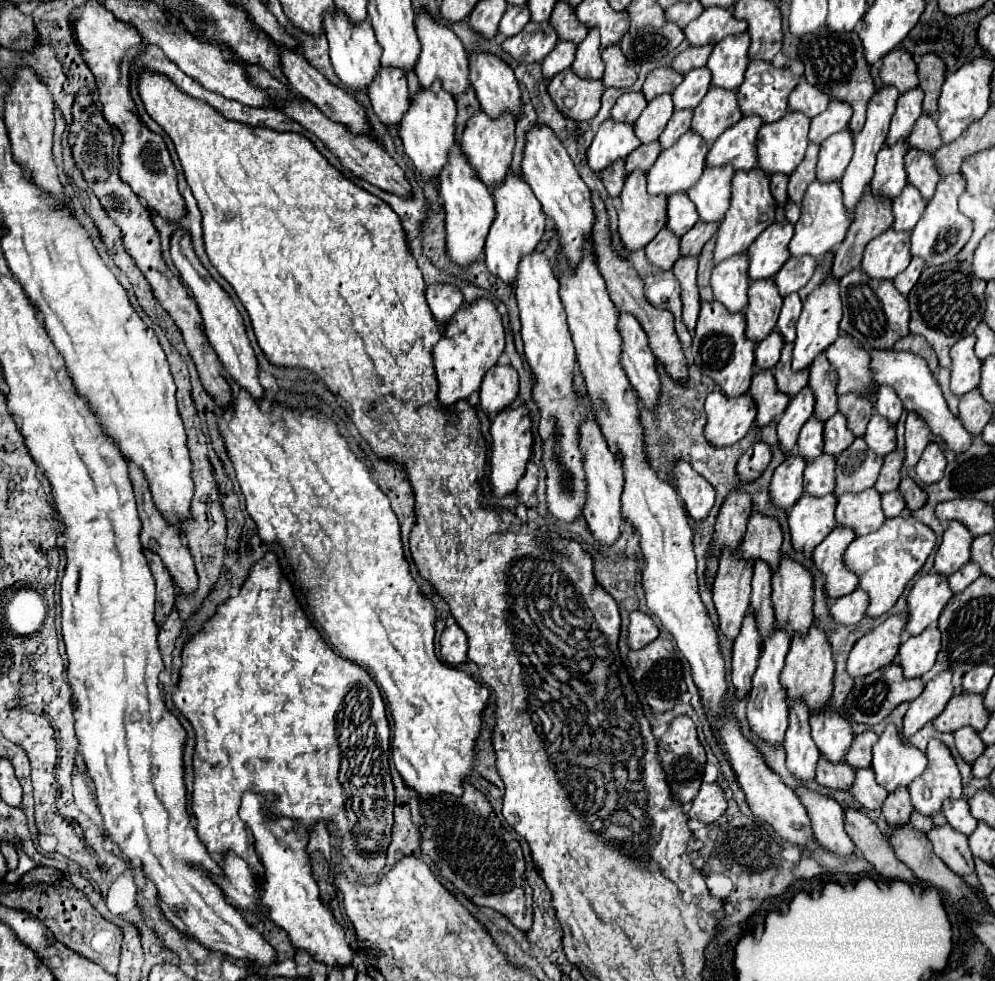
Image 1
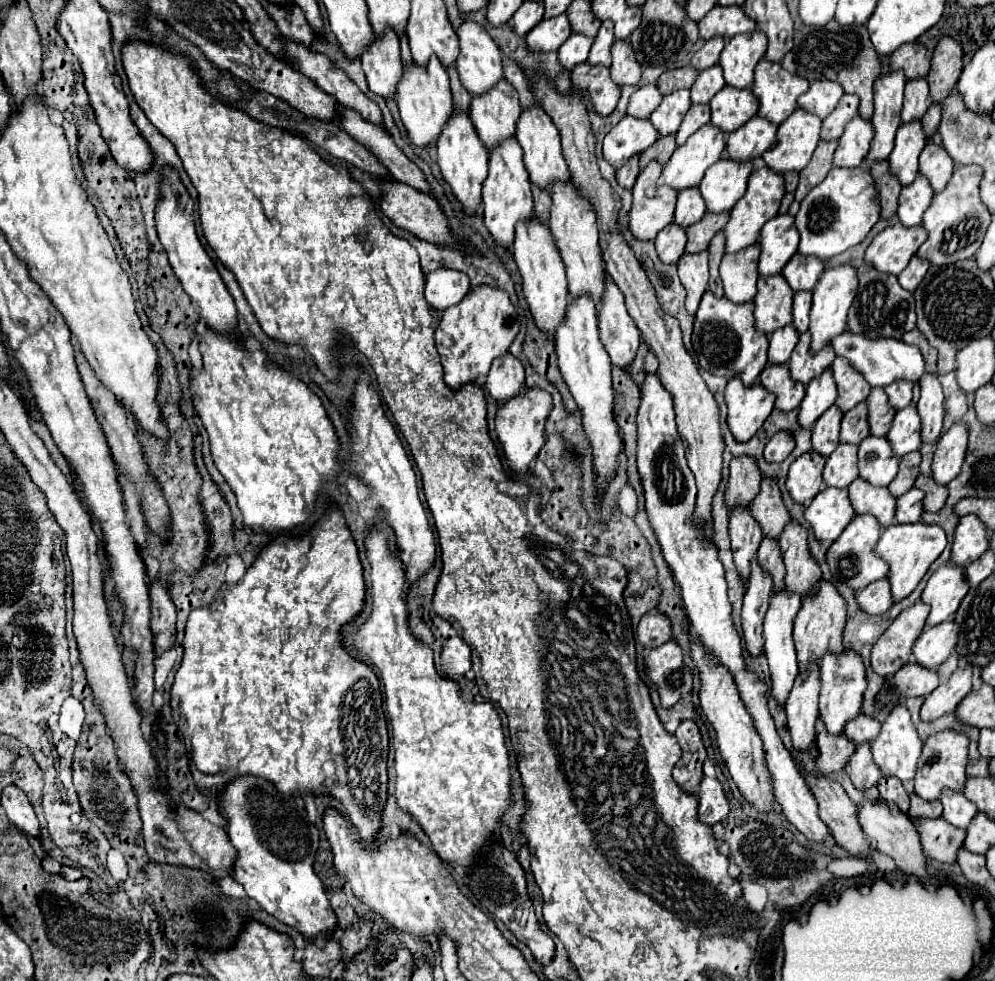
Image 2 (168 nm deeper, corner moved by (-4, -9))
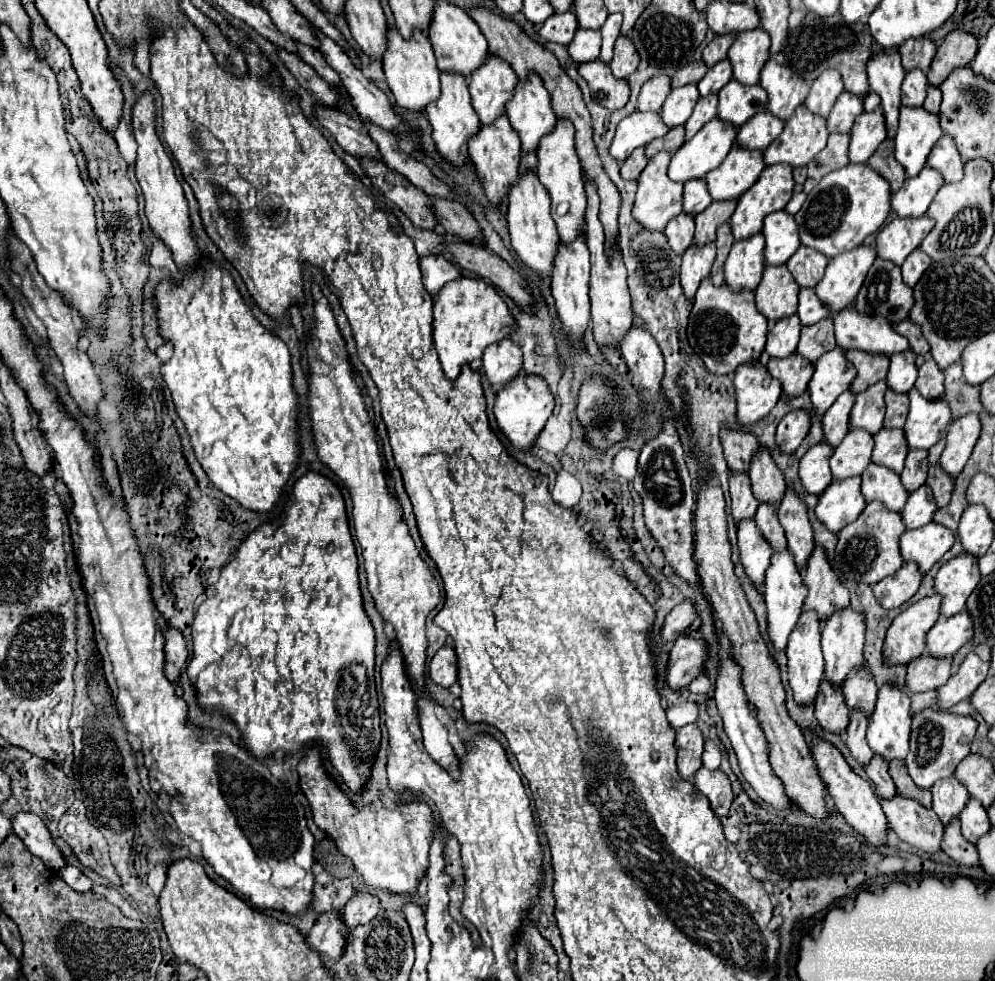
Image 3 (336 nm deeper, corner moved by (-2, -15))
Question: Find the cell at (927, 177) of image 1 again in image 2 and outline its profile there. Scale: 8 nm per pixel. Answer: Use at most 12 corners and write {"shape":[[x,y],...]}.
{"shape":[[930,141],[920,153],[920,175],[940,193],[954,163]]}

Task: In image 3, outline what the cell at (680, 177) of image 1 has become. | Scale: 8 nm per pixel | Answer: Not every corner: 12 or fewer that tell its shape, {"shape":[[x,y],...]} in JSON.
{"shape":[[708,121],[674,155],[672,181],[702,179],[736,141],[736,127]]}

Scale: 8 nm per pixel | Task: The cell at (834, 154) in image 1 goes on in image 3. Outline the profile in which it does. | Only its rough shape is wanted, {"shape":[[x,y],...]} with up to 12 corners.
{"shape":[[884,111],[862,113],[852,131],[850,161],[866,163],[886,139]]}

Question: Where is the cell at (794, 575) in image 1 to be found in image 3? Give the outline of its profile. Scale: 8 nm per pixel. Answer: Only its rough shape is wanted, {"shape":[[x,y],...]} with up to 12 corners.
{"shape":[[786,489],[778,519],[798,569],[814,549],[806,503]]}

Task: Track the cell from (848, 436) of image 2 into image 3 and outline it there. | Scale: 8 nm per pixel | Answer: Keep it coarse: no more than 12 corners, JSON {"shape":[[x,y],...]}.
{"shape":[[886,381],[856,395],[850,429],[862,427],[872,435],[884,423]]}

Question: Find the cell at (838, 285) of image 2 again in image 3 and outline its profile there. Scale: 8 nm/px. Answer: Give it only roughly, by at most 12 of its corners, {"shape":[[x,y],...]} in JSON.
{"shape":[[878,253],[836,255],[814,289],[832,313],[854,303]]}

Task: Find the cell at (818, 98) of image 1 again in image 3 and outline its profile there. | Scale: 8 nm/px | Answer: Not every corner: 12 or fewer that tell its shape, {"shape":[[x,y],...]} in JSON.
{"shape":[[836,69],[814,81],[804,105],[828,117],[844,83]]}

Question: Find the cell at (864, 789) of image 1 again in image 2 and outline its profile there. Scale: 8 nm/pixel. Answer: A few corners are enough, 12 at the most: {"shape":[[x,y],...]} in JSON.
{"shape":[[870,745],[856,747],[846,767],[860,791],[878,787],[882,773]]}

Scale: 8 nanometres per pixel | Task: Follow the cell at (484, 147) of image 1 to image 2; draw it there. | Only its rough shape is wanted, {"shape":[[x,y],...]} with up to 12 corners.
{"shape":[[506,79],[470,103],[488,151],[516,135],[518,93]]}

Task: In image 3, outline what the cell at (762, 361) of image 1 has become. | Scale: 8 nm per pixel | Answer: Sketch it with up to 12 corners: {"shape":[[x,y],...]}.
{"shape":[[798,315],[768,331],[764,351],[778,359],[792,355],[800,339]]}

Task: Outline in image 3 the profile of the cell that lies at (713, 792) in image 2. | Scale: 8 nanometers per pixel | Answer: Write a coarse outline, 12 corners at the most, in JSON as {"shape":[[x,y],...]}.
{"shape":[[706,767],[694,775],[694,785],[708,797],[712,811],[724,817],[734,793],[720,769]]}

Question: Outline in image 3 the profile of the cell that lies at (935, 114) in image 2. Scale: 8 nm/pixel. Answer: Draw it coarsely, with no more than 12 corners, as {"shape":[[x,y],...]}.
{"shape":[[928,85],[924,109],[934,113],[942,101],[940,87]]}

